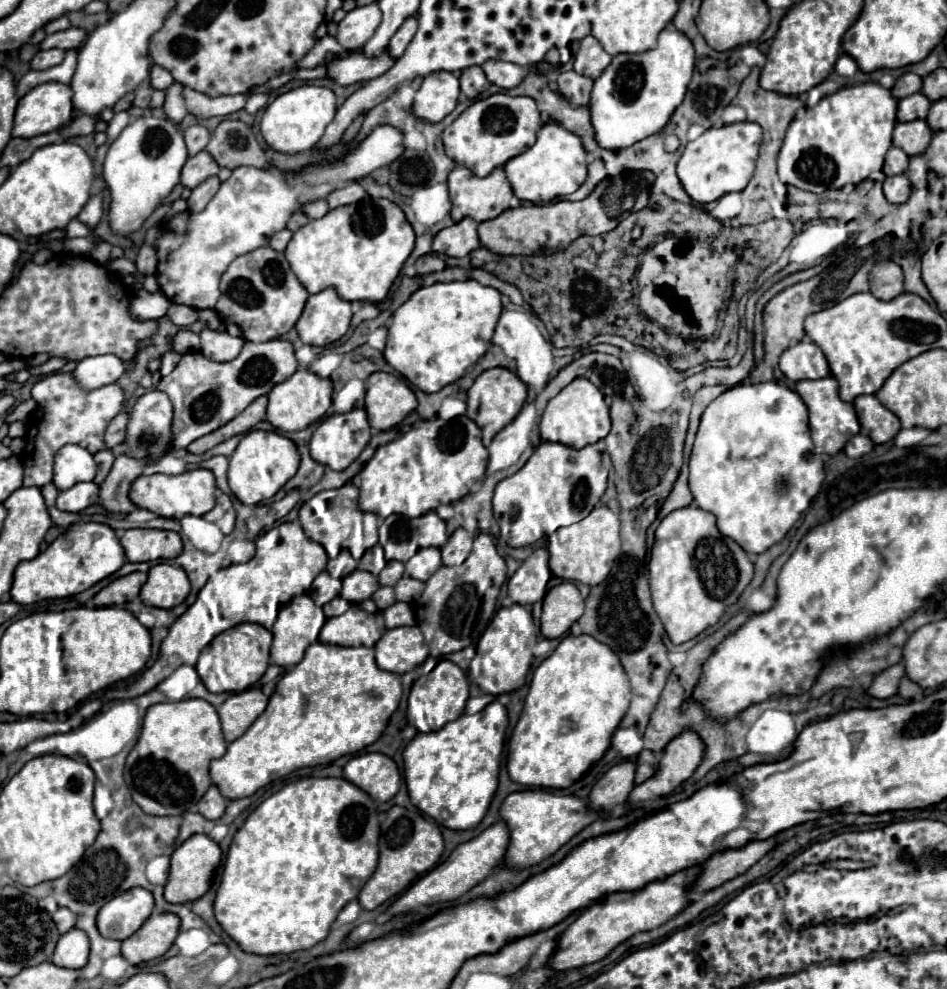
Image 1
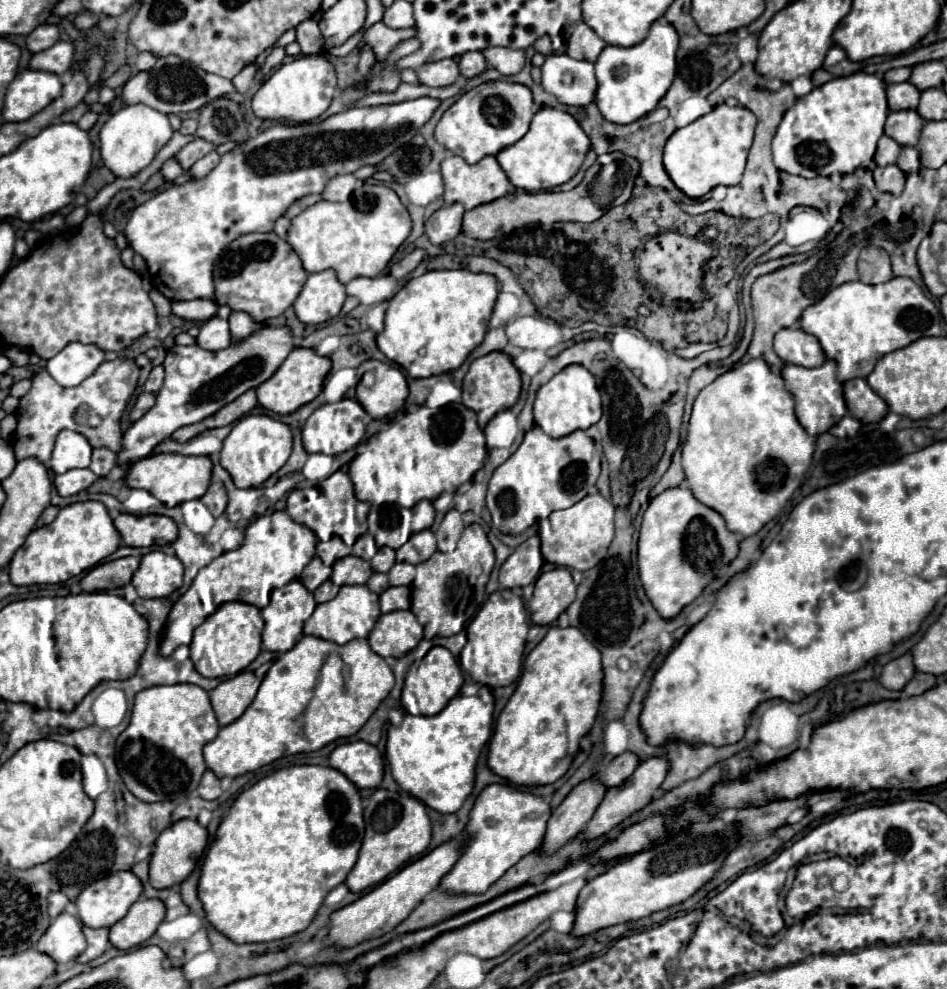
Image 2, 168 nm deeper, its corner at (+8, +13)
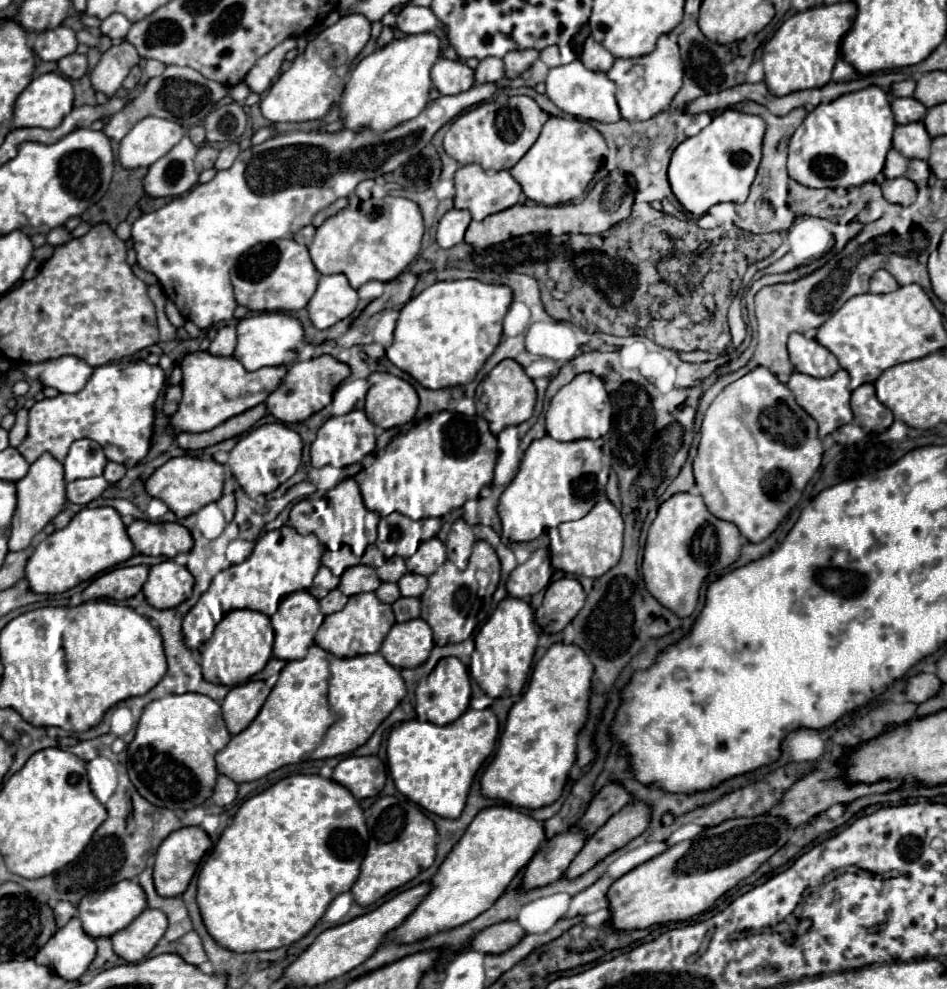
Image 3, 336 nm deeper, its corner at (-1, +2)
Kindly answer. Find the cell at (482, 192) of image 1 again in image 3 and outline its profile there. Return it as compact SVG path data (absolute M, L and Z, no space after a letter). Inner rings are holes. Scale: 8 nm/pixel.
M479 165L459 167L455 173L455 189L455 207L467 209L475 221L483 221L487 215L513 207L521 197L521 185L509 175L509 171L485 171Z

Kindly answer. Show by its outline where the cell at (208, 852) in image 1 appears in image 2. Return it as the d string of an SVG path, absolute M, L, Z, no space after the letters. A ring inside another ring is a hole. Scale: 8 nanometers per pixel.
M184 818L168 826L154 842L154 852L150 858L150 884L154 888L170 888L182 884L188 878L188 874L194 870L206 844L208 844L208 832L196 820Z

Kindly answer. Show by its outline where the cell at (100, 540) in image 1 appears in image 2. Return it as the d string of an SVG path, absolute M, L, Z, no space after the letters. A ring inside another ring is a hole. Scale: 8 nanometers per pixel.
M86 500L74 502L58 512L54 522L36 528L28 534L26 542L16 550L10 560L8 574L12 584L30 586L30 584L56 584L64 582L80 572L94 568L104 558L108 558L120 546L120 532L114 528L112 518L102 502Z

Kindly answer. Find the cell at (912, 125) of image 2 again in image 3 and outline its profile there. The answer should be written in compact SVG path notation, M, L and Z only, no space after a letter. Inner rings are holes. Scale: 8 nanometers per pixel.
M923 123L897 125L893 133L893 147L901 151L907 159L927 159L931 137Z

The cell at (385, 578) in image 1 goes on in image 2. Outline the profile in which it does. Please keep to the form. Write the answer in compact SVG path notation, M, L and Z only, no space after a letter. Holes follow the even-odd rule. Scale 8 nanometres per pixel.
M380 548L378 554L370 560L374 572L388 572L394 566L394 550L392 548Z

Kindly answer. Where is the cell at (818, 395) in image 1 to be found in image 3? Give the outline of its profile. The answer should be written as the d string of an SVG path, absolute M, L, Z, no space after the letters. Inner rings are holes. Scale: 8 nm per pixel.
M843 369L837 371L831 377L825 377L825 379L815 379L815 377L797 373L797 371L791 375L787 387L793 391L795 401L819 423L819 439L827 437L835 429L853 421L853 413L851 413L851 407L849 407L851 391L847 389L847 385L849 385L849 373L843 371Z

